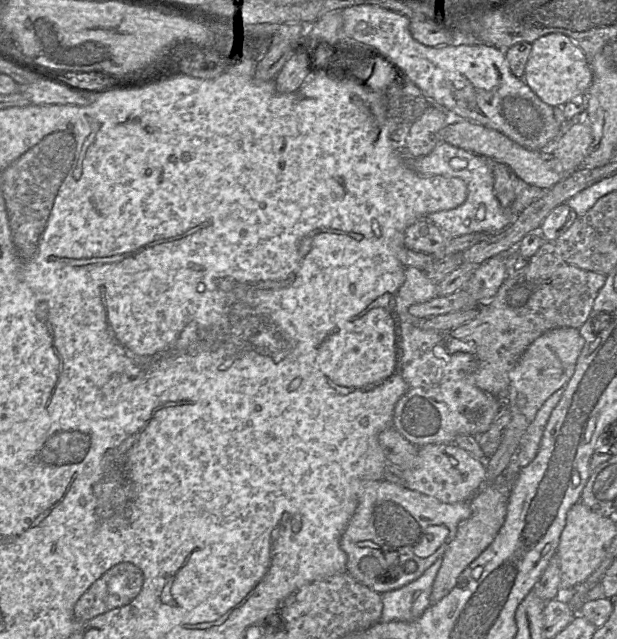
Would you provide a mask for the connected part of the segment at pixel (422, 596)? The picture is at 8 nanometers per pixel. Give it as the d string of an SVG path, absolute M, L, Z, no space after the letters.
M439 557L418 579L382 594L381 622L410 622L421 617L430 606L433 583L442 561L443 557Z

